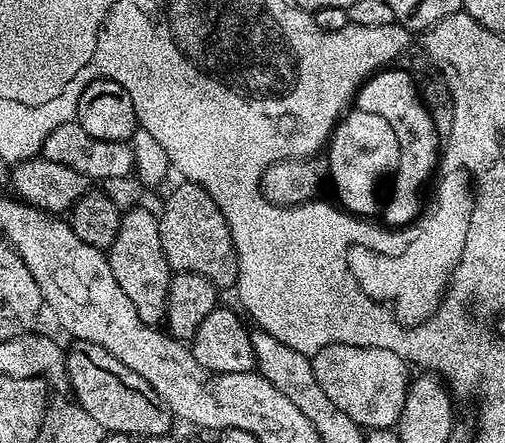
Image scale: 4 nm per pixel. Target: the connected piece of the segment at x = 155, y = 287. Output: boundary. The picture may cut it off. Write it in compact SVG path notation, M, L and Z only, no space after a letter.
M143 206L133 207L128 214L126 211L119 219L117 240L113 240L106 255L117 284L121 284L121 292L125 292L125 296L129 296L133 303L133 308L137 308L137 316L141 316L145 324L158 327L167 316L167 293L173 271L165 256L165 248L161 248L156 211L146 210Z

